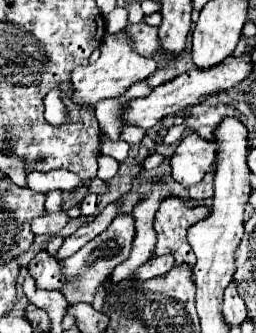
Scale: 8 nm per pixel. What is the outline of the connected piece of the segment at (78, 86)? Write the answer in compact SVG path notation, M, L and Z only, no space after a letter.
M109 35L105 37L101 45L101 57L97 63L79 66L73 71L71 83L73 83L73 93L71 99L73 103L85 107L85 109L95 109L97 101L101 99L111 99L111 97L121 97L131 85L145 81L153 71L157 69L155 59L145 59L141 57L133 47L131 41L125 35Z

